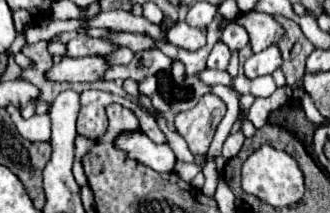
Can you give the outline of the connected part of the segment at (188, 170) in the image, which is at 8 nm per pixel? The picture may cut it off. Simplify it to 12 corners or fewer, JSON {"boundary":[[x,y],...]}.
{"boundary":[[176,162],[174,174],[192,182],[202,168],[196,164]]}

